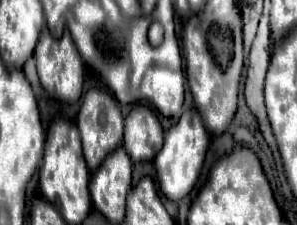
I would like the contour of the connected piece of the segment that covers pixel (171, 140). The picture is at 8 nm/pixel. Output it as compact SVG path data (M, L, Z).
M195 109L183 113L181 119L165 131L163 147L155 157L155 169L157 169L159 189L169 199L181 201L193 189L193 185L195 185L195 181L197 181L197 177L201 173L201 167L203 167L207 145L209 145L209 131L205 129L203 119Z

